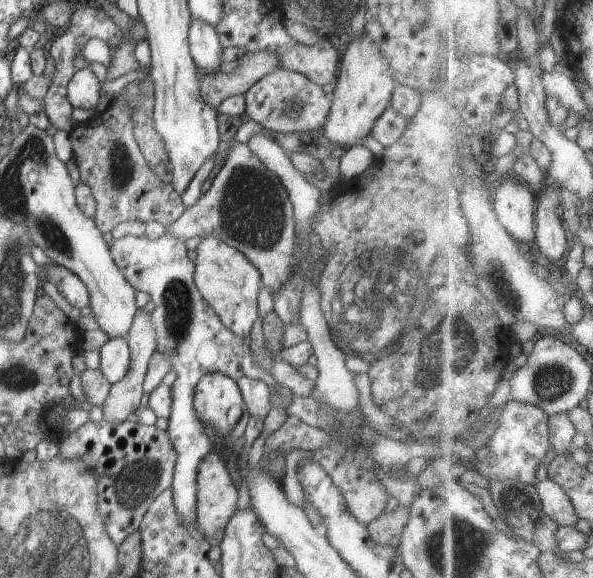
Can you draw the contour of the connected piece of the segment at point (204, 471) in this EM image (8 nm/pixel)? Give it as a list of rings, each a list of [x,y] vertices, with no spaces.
[[[209,451],[197,465],[196,491],[196,527],[211,546],[219,546],[227,523],[238,511],[239,491],[233,485],[225,461],[215,451]]]

